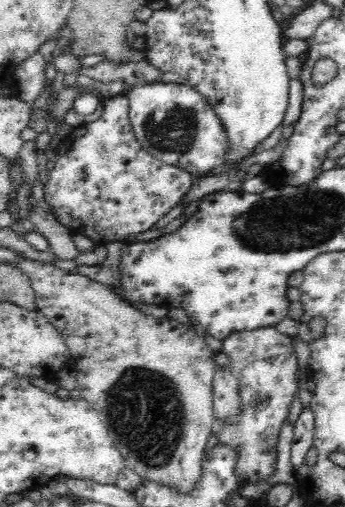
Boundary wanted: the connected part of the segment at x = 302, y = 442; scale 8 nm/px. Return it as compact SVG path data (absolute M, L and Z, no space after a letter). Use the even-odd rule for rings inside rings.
M310 405L303 406L295 424L292 426L292 442L290 450L290 462L296 470L300 470L305 464L305 456L309 447L313 445L315 434L314 412Z

